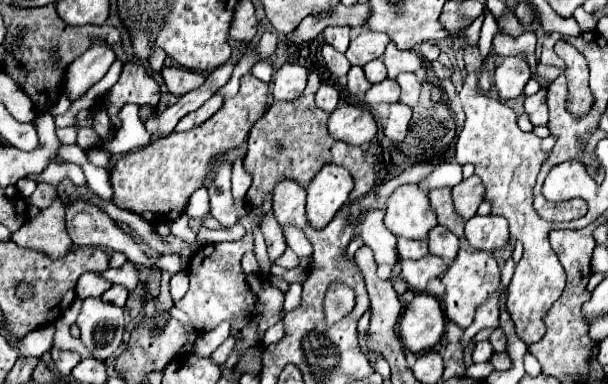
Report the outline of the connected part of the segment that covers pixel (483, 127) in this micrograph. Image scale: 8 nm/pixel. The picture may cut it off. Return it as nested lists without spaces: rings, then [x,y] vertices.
[[[464,31],[460,35],[460,41],[466,63],[466,79],[460,91],[466,121],[456,141],[456,161],[460,165],[472,163],[476,167],[474,173],[482,179],[486,187],[486,199],[492,201],[492,213],[508,219],[510,235],[524,247],[524,255],[518,261],[512,283],[508,287],[508,311],[514,319],[516,333],[526,345],[530,345],[544,337],[544,315],[564,291],[564,269],[548,243],[548,233],[552,229],[560,229],[560,223],[544,221],[532,209],[532,187],[536,183],[536,175],[542,161],[550,155],[556,139],[540,139],[534,133],[520,131],[514,111],[506,103],[500,103],[498,99],[480,93],[476,85],[482,67],[478,47],[470,47],[464,43]]]

